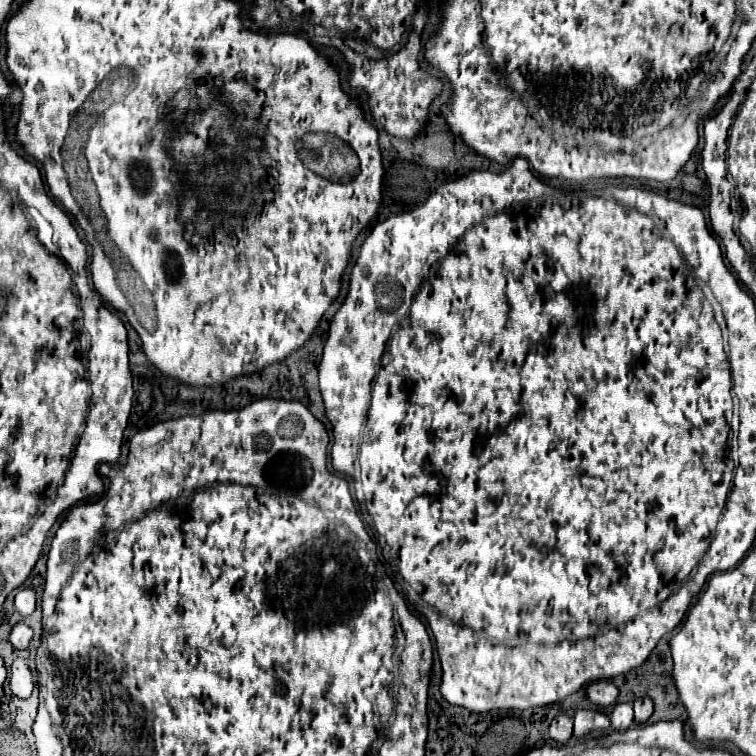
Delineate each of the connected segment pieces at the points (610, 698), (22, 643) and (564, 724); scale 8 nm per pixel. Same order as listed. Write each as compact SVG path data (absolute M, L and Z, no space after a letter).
M592 682L588 684L586 688L586 696L592 704L600 706L600 708L606 708L606 706L612 706L618 698L618 688L612 684L612 682Z
M20 622L20 624L16 624L16 626L12 628L10 644L12 644L16 650L26 650L30 638L32 638L32 630L30 630L30 626L26 626L24 622Z
M566 714L556 716L550 724L550 738L564 744L570 740L570 736L572 736L572 720Z

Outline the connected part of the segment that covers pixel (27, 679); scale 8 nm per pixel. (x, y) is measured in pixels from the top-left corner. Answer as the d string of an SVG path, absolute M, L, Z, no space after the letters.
M14 660L10 670L10 690L18 698L28 698L32 694L32 688L34 688L34 680L26 660Z

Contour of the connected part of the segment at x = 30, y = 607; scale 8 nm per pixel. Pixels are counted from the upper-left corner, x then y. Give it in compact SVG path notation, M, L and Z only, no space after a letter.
M24 588L16 594L16 600L14 600L14 606L16 610L22 614L22 616L30 616L34 612L34 606L36 606L36 594L34 590L30 588Z

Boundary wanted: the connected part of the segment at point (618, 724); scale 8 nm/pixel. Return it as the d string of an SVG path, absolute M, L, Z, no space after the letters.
M616 704L612 714L610 714L610 722L612 728L618 732L624 732L632 726L634 722L634 714L632 714L632 704Z

